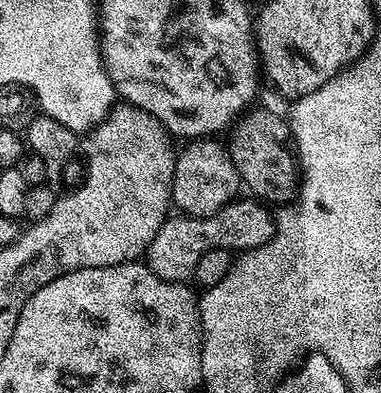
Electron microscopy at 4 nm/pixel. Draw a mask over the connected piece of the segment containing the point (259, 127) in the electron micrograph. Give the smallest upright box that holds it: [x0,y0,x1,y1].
[226,111,298,205]

